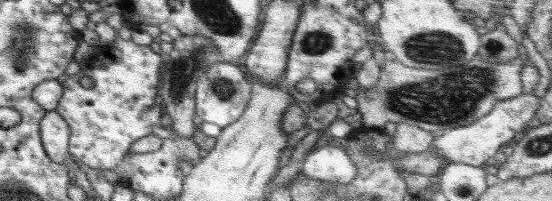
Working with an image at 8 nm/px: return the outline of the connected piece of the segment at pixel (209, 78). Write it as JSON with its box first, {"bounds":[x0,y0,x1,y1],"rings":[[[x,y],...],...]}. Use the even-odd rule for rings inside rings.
{"bounds":[195,61,250,128],"rings":[[[224,61],[216,62],[197,79],[195,115],[200,122],[214,123],[221,128],[229,126],[245,113],[250,101],[250,83],[246,81],[246,75],[242,73],[240,66]]]}

